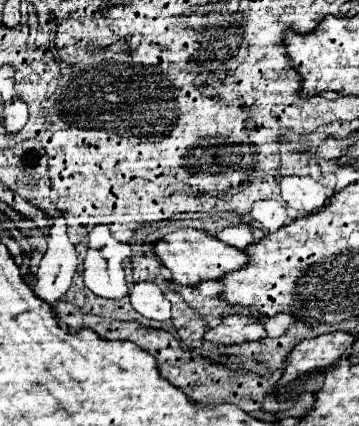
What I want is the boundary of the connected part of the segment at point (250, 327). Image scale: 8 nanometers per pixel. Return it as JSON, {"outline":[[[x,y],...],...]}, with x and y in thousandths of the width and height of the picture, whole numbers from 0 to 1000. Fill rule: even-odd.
{"outline":[[[643,737],[616,751],[610,765],[588,770],[571,793],[610,808],[671,808],[688,798],[733,798],[744,789],[733,756],[710,742]]]}

